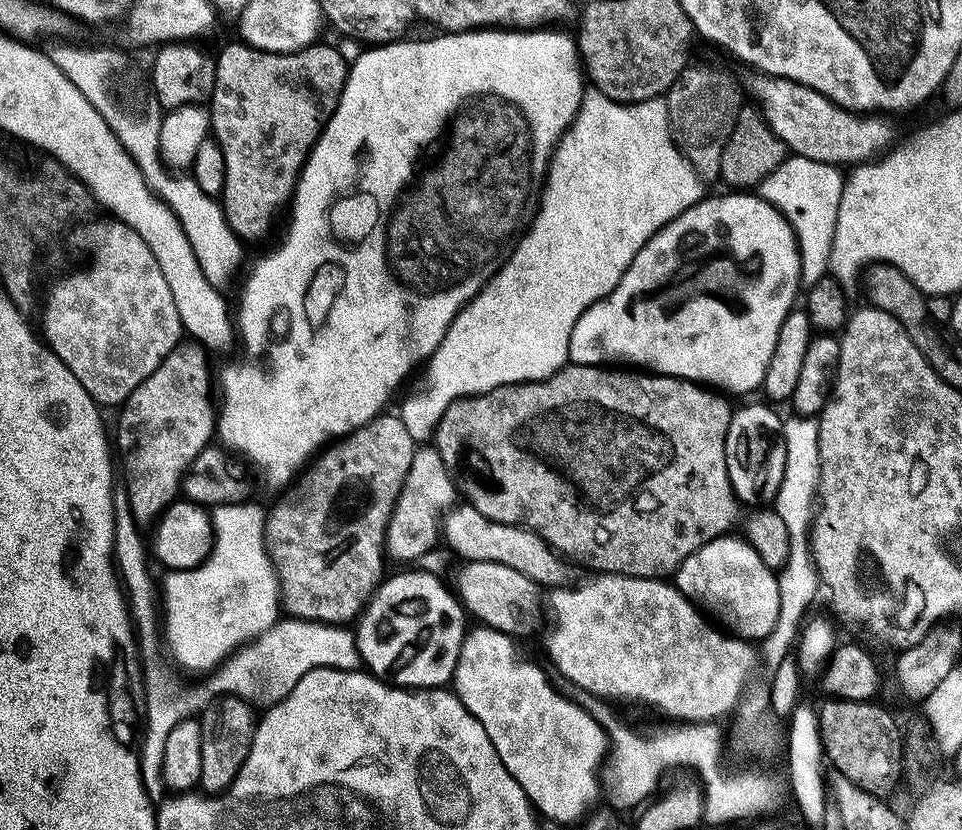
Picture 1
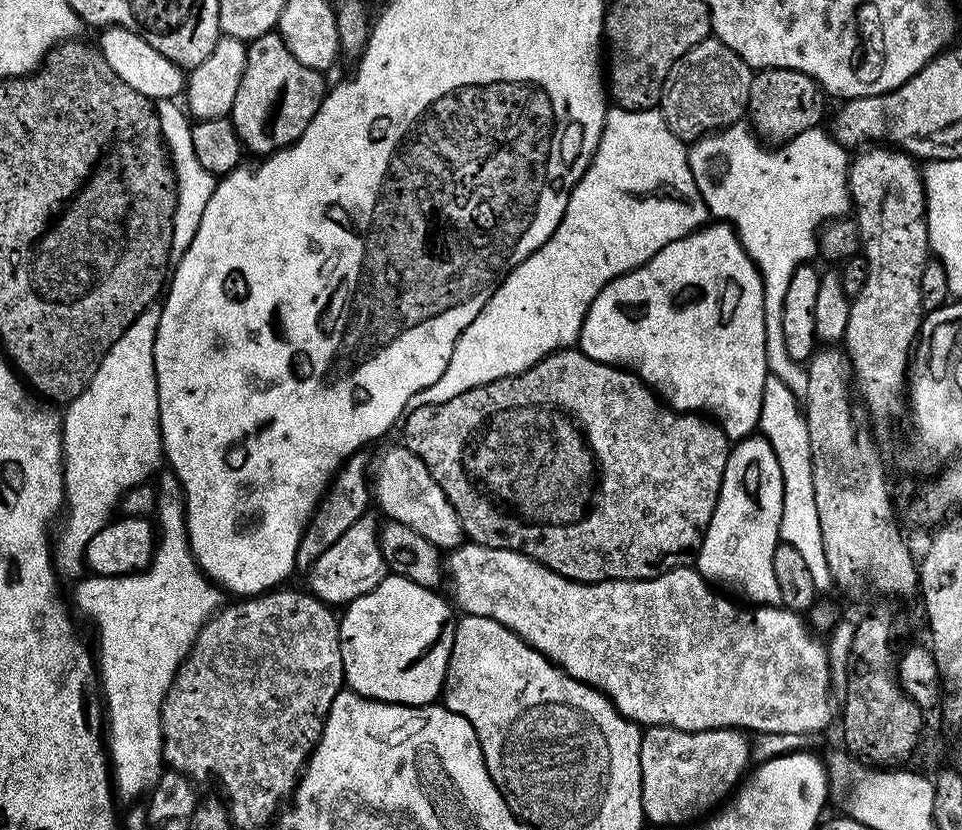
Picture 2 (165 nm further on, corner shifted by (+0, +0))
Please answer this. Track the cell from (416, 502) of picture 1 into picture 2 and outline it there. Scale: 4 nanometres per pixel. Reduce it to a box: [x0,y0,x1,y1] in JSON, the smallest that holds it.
[307,514,389,606]

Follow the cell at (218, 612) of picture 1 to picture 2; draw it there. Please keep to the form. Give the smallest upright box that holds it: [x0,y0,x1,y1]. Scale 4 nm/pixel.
[76,468,222,801]

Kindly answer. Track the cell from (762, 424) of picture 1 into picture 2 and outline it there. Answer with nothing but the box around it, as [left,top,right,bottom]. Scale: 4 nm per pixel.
[694,434,783,605]

